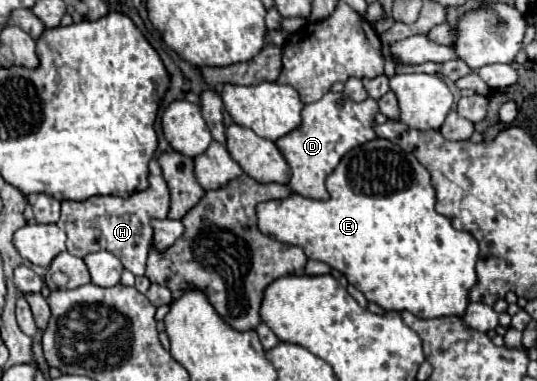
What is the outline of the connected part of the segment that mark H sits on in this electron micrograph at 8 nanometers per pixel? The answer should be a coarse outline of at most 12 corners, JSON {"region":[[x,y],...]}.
{"region":[[162,175],[144,191],[62,201],[68,253],[110,251],[144,275]]}

